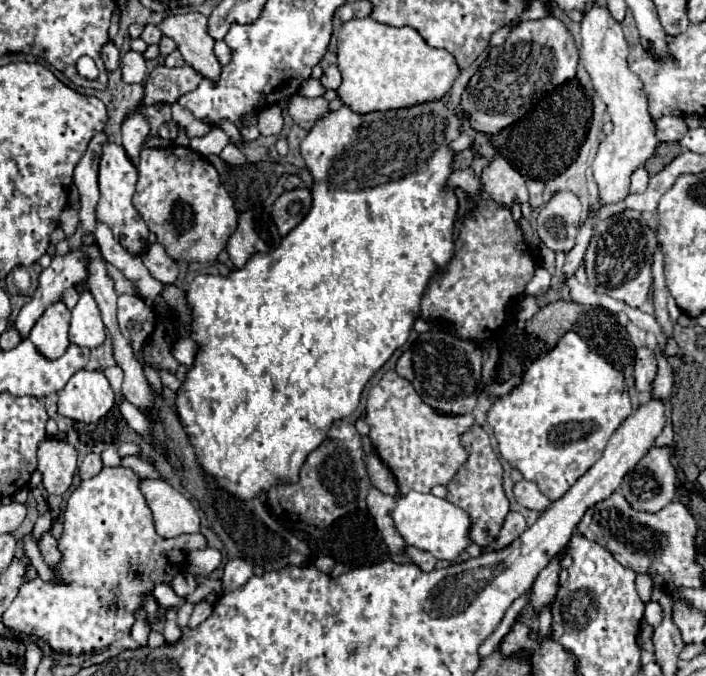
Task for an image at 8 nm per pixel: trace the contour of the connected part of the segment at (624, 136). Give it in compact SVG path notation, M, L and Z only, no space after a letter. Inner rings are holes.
M596 2L590 4L590 8L582 14L580 22L580 36L582 36L582 50L580 56L584 60L584 68L592 78L594 90L600 94L600 98L606 102L614 130L608 134L598 148L598 154L594 158L594 180L598 184L598 198L604 204L616 204L622 202L628 196L630 188L630 176L632 172L642 166L660 144L656 138L654 118L648 114L648 102L642 92L642 82L634 74L630 74L628 68L628 44L624 38L624 32L620 24L612 18L606 6L600 6Z

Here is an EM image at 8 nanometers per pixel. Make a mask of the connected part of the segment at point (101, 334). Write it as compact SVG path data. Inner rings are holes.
M82 292L78 304L72 310L70 342L86 348L96 348L104 342L104 338L106 338L106 330L102 324L98 304L94 302L90 292Z

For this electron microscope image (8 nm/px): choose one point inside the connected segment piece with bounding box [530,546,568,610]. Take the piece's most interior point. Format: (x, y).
(546, 585)

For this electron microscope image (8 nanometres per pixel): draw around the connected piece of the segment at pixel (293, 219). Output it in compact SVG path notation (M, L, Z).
M296 188L284 192L272 208L272 218L278 226L278 232L286 236L292 228L296 228L306 214L310 212L312 206L312 192L310 188Z

